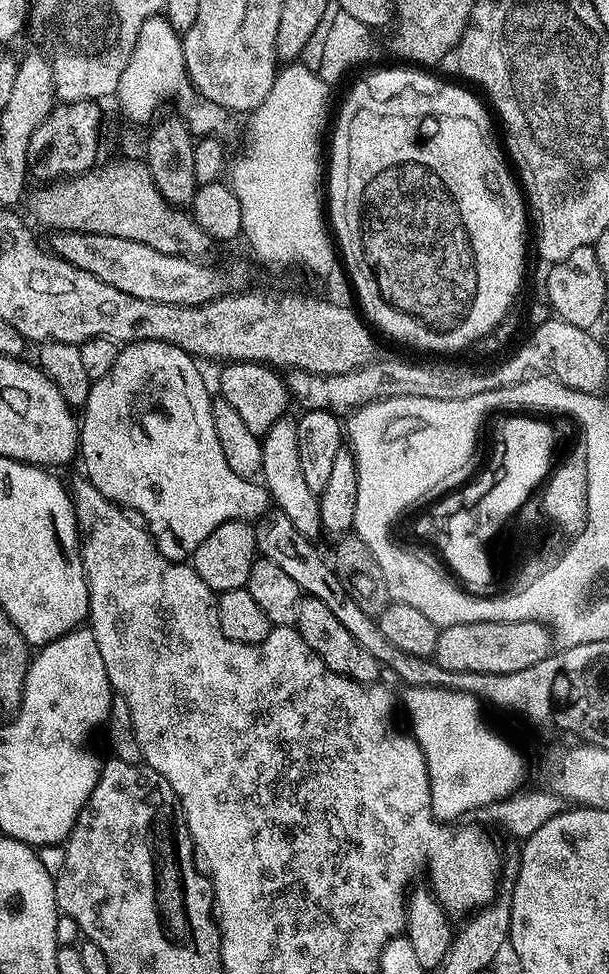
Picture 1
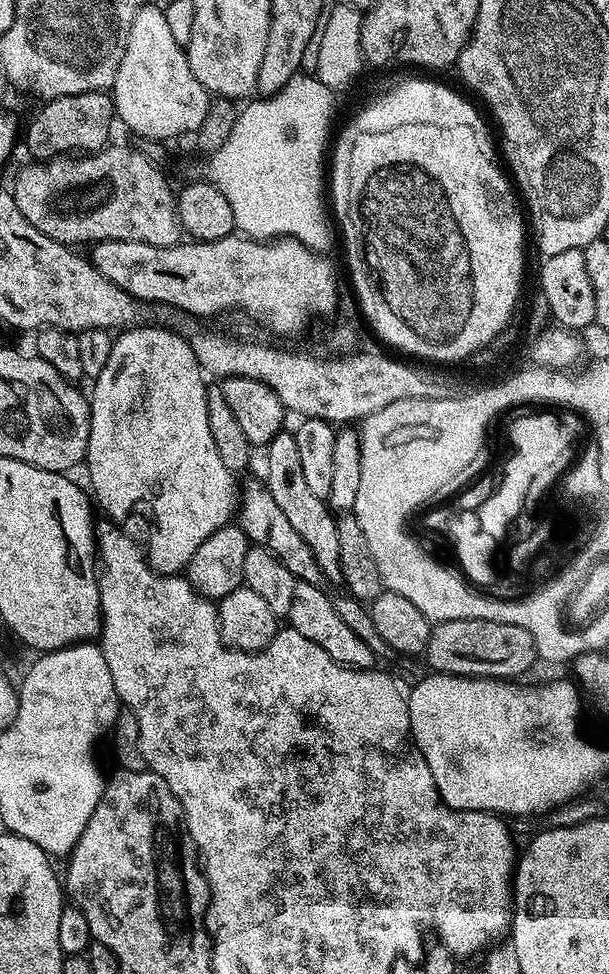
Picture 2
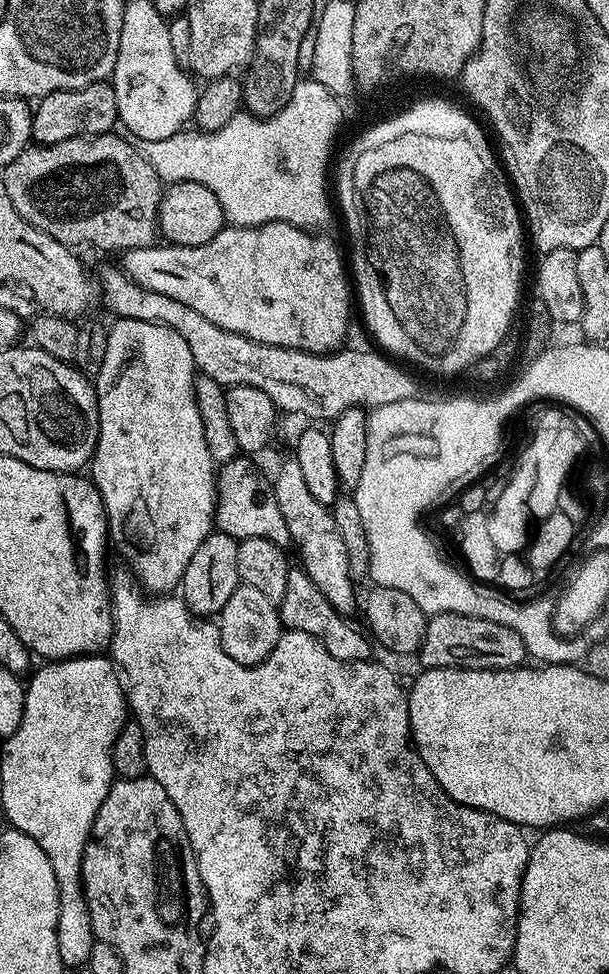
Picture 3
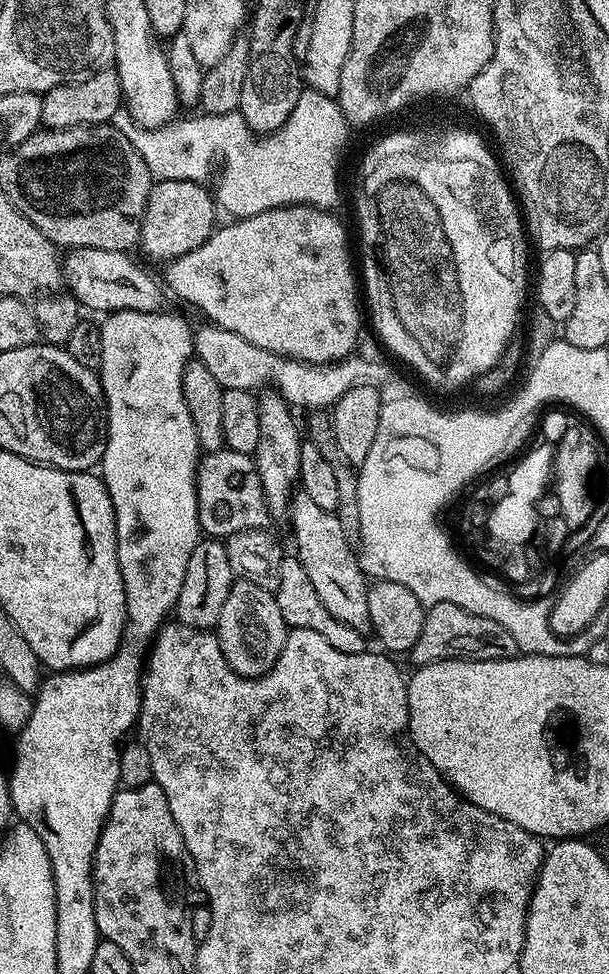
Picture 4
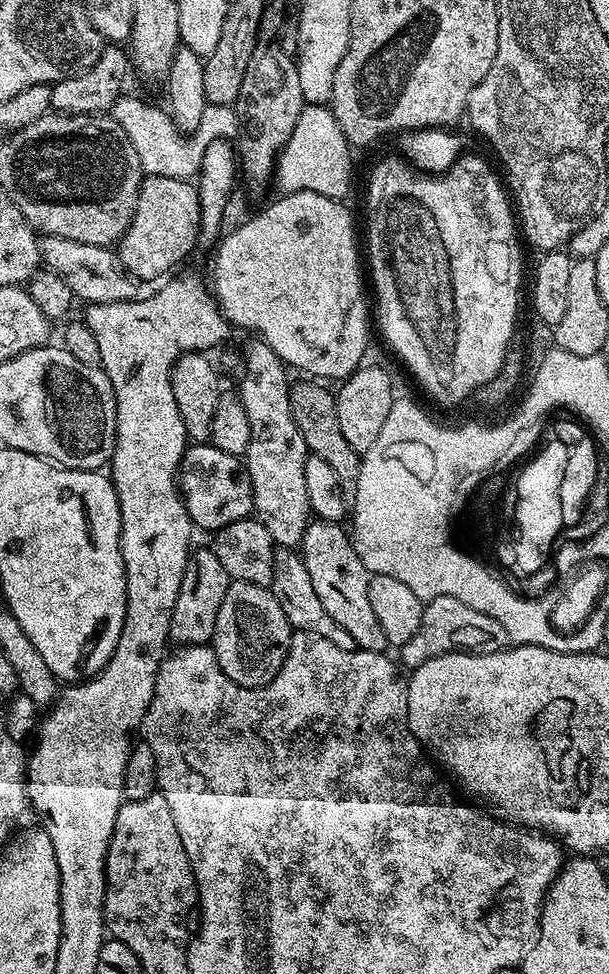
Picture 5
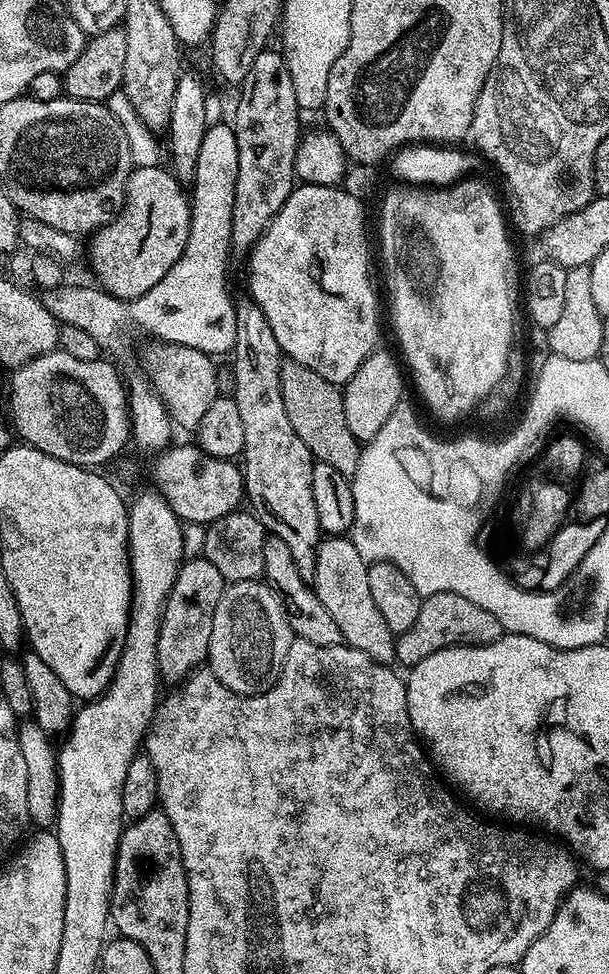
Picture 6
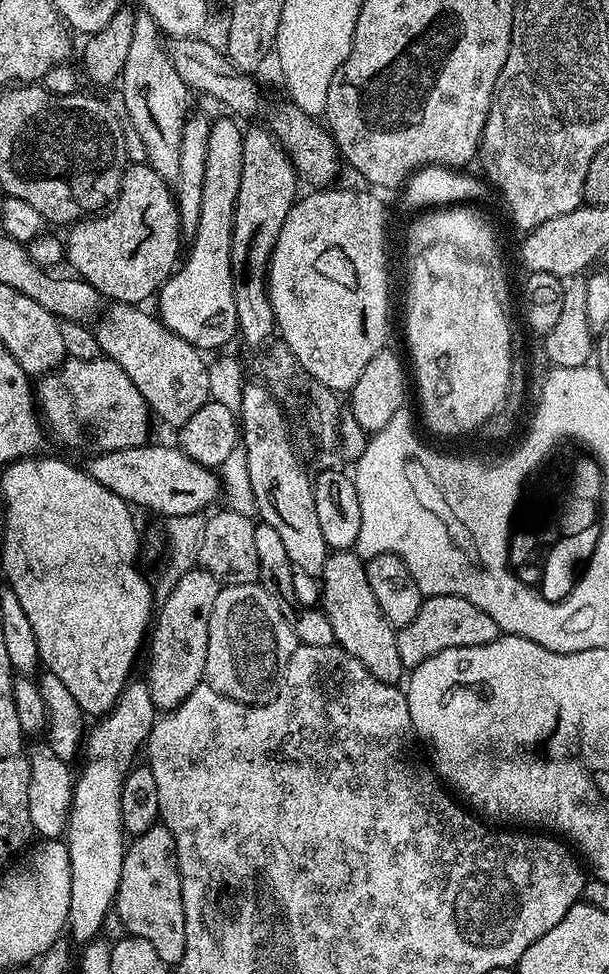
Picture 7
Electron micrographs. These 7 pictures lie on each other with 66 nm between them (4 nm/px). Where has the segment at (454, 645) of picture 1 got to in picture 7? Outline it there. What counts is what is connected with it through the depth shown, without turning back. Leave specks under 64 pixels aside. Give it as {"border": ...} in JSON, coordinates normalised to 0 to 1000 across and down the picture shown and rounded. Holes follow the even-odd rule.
{"border":[[[704,612],[691,615],[690,625],[680,634],[652,648],[654,676],[660,676],[665,687],[675,688],[726,667],[791,663],[811,659],[821,652],[824,646],[816,643],[814,637],[785,626],[778,618],[757,612]]]}

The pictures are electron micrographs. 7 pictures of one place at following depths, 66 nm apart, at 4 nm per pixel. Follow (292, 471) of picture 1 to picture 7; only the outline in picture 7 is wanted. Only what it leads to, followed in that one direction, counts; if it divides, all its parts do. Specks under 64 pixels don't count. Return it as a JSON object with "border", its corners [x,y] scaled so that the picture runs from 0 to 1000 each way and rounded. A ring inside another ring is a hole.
{"border":[[[545,565],[534,573],[529,590],[532,598],[532,620],[529,626],[539,632],[542,647],[548,647],[548,658],[568,671],[588,676],[614,696],[635,702],[655,703],[667,687],[660,676],[654,676],[652,646],[631,633],[601,598],[599,576],[578,565]]]}

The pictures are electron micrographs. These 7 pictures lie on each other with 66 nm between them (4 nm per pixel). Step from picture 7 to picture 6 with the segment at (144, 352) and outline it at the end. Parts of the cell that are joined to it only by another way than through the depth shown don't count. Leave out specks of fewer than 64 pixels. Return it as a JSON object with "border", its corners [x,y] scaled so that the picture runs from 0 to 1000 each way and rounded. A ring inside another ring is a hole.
{"border":[[[245,352],[243,362],[236,366],[236,378],[241,389],[250,391],[250,399],[263,406],[273,417],[276,427],[291,440],[319,441],[332,431],[332,425],[345,418],[363,401],[355,391],[355,374],[340,361],[327,361],[312,355]]]}

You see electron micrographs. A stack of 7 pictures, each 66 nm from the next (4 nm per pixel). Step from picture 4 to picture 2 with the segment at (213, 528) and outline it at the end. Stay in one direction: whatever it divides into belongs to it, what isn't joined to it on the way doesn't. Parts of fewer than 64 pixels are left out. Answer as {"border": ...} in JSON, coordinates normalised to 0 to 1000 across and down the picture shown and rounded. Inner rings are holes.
{"border":[[[430,495],[407,497],[402,501],[399,498],[392,502],[391,541],[407,549],[409,555],[415,560],[458,571],[463,581],[470,581],[470,585],[476,585],[476,589],[483,589],[488,595],[522,601],[534,599],[534,589],[516,577],[516,569],[509,569],[509,561],[502,561],[502,556],[496,556],[496,551],[483,544],[483,540],[476,540],[476,536],[465,530],[461,522],[452,517],[443,503]]]}

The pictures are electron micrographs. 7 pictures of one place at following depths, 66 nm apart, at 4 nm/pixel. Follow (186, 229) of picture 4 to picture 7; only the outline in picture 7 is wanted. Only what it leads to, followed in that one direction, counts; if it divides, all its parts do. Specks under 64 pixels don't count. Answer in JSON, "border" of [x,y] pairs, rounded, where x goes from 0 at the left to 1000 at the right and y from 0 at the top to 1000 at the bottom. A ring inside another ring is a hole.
{"border":[[[217,166],[209,169],[212,172],[200,177],[197,181],[197,196],[190,198],[190,204],[184,206],[181,213],[176,216],[166,217],[163,220],[146,221],[143,224],[133,224],[117,231],[110,235],[112,246],[108,242],[108,267],[110,270],[118,270],[118,275],[126,284],[133,287],[140,287],[148,294],[154,294],[154,298],[161,298],[166,305],[176,306],[179,309],[194,312],[220,312],[225,314],[235,313],[235,308],[243,308],[258,303],[259,297],[271,287],[276,286],[284,275],[291,272],[292,262],[289,263],[296,255],[296,246],[299,247],[299,239],[296,234],[296,215],[291,210],[291,206],[282,204],[281,194],[276,193],[269,187],[271,182],[264,178],[258,177],[243,166]]]}

